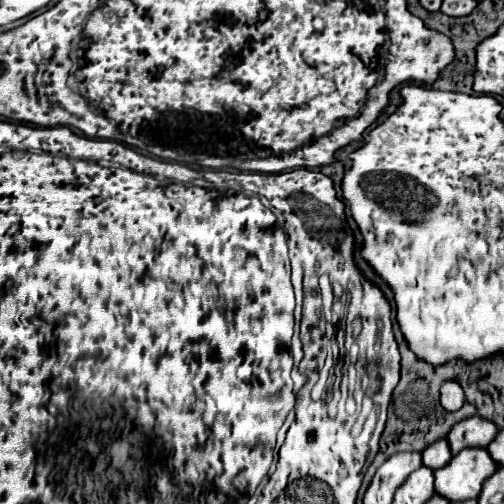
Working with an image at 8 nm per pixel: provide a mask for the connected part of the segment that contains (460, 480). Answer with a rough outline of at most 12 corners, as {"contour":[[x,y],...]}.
{"contour":[[464,448],[434,472],[450,502],[472,500],[496,464],[484,448]]}

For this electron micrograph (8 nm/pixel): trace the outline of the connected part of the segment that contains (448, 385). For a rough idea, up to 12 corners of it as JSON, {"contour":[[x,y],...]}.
{"contour":[[454,380],[440,388],[440,404],[456,412],[464,404],[462,388]]}

